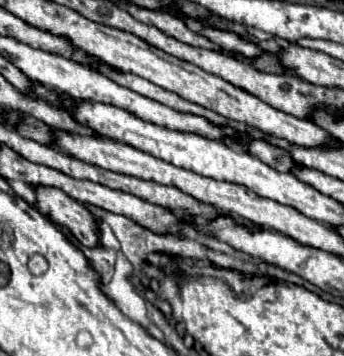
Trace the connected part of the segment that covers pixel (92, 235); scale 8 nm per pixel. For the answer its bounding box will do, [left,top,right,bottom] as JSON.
[35,187,101,247]

